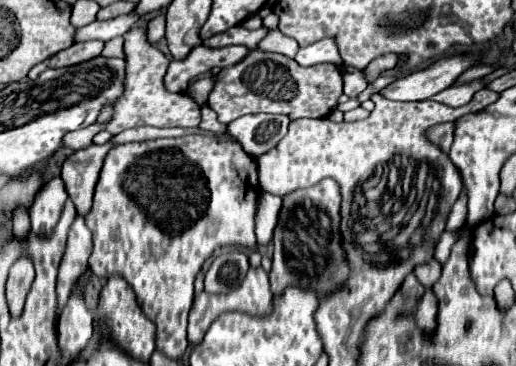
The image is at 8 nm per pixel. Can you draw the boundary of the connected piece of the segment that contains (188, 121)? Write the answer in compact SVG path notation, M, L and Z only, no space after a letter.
M133 27L127 31L125 37L125 55L127 55L127 75L123 81L123 95L113 103L113 117L105 123L93 123L91 127L83 127L79 131L67 133L63 137L63 147L77 151L91 145L93 135L99 131L109 131L111 135L117 135L125 129L137 127L137 125L151 125L151 127L197 127L201 123L201 111L199 105L193 101L189 93L169 93L163 85L163 77L167 73L169 59L153 45L147 43L143 27Z

